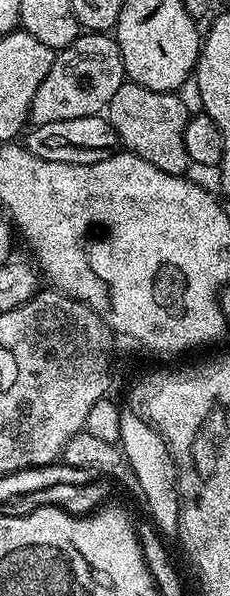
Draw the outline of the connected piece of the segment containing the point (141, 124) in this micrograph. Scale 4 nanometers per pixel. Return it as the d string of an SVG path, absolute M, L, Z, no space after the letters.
M126 80L121 83L119 92L111 96L107 117L115 128L118 143L128 153L147 160L147 164L155 164L155 168L168 174L184 175L190 161L187 148L183 148L183 132L191 115L177 92L155 92Z

